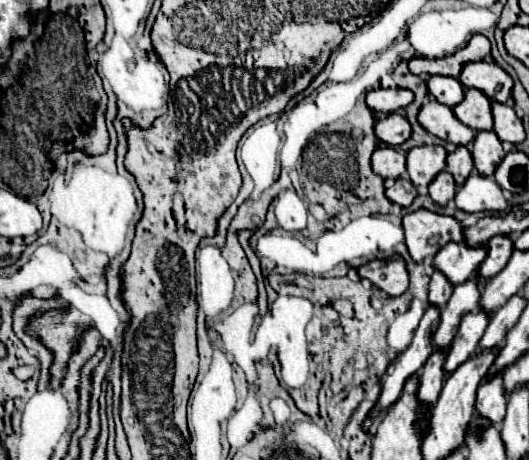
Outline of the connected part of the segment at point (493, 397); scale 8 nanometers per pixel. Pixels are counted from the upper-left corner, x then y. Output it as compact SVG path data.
M494 375L490 381L478 387L476 415L488 419L492 425L500 423L506 415L506 395L502 387L502 375Z

